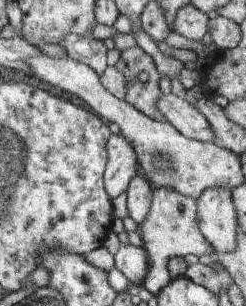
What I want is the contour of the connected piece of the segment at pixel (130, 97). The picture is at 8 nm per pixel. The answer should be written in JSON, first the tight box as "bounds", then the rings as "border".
{"bounds":[114,46,165,121],"border":[[[137,46],[123,50],[120,53],[119,60],[114,66],[117,68],[117,71],[120,71],[125,77],[127,85],[125,101],[139,109],[139,111],[142,111],[145,115],[151,117],[151,119],[165,121],[165,116],[161,113],[157,105],[157,101],[161,99],[162,92],[160,90],[160,73],[156,68],[154,59]]]}

